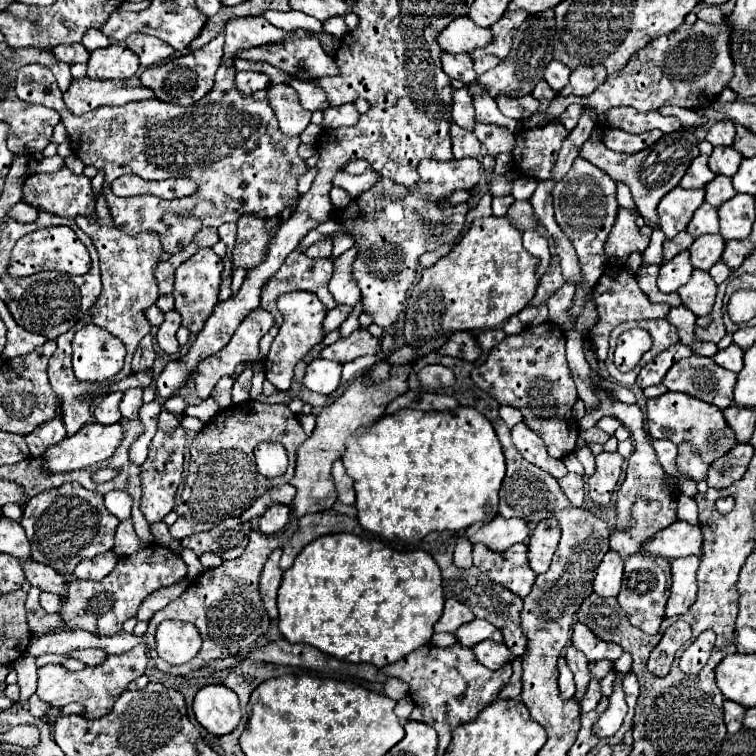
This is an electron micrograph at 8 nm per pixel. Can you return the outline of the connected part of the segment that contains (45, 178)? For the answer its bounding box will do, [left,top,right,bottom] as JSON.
[22,167,96,217]

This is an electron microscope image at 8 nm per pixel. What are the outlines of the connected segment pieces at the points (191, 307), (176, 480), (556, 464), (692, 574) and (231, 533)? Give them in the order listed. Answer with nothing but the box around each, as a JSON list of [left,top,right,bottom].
[[172,247,222,333],[140,411,186,523],[512,423,568,479],[666,555,700,617],[182,519,250,561]]

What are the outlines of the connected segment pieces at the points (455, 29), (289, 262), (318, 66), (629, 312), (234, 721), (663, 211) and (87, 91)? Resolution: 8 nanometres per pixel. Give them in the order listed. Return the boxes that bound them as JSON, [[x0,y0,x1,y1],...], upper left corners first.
[[438,17,492,53],[260,249,336,327],[240,31,338,79],[588,267,670,361],[192,685,242,735],[658,187,704,239],[64,77,154,115]]

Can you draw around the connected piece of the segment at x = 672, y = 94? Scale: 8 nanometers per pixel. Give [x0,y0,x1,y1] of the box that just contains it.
[550,17,734,117]

